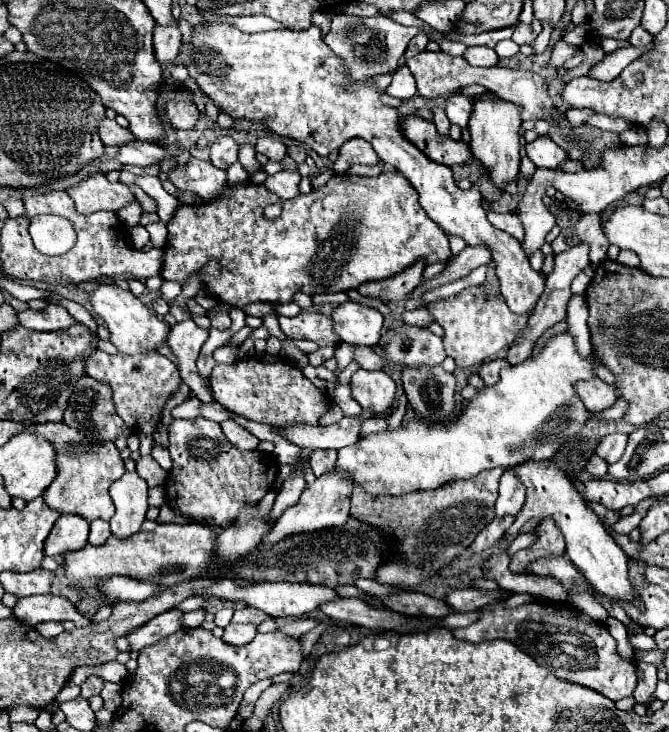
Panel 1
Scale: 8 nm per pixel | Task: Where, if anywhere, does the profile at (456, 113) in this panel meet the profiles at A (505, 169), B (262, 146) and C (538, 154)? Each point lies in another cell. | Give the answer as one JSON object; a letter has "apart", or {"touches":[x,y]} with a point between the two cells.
{"A":{"touches":[471,113]},"B":"apart","C":"apart"}

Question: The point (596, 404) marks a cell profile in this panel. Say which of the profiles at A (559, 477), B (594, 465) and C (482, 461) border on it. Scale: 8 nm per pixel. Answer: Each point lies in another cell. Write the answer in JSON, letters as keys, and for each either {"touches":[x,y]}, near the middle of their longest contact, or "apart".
{"A":"apart","B":"apart","C":{"touches":[577,393]}}

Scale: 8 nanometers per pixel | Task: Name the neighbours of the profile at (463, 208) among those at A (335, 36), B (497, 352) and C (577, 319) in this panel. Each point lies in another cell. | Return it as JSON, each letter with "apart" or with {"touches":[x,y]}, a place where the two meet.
{"A":{"touches":[343,63]},"B":{"touches":[510,308]},"C":"apart"}

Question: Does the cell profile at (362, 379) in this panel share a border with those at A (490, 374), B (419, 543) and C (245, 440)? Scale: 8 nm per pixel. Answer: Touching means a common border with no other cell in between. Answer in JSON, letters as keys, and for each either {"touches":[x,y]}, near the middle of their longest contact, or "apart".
{"A":"apart","B":"apart","C":"apart"}

